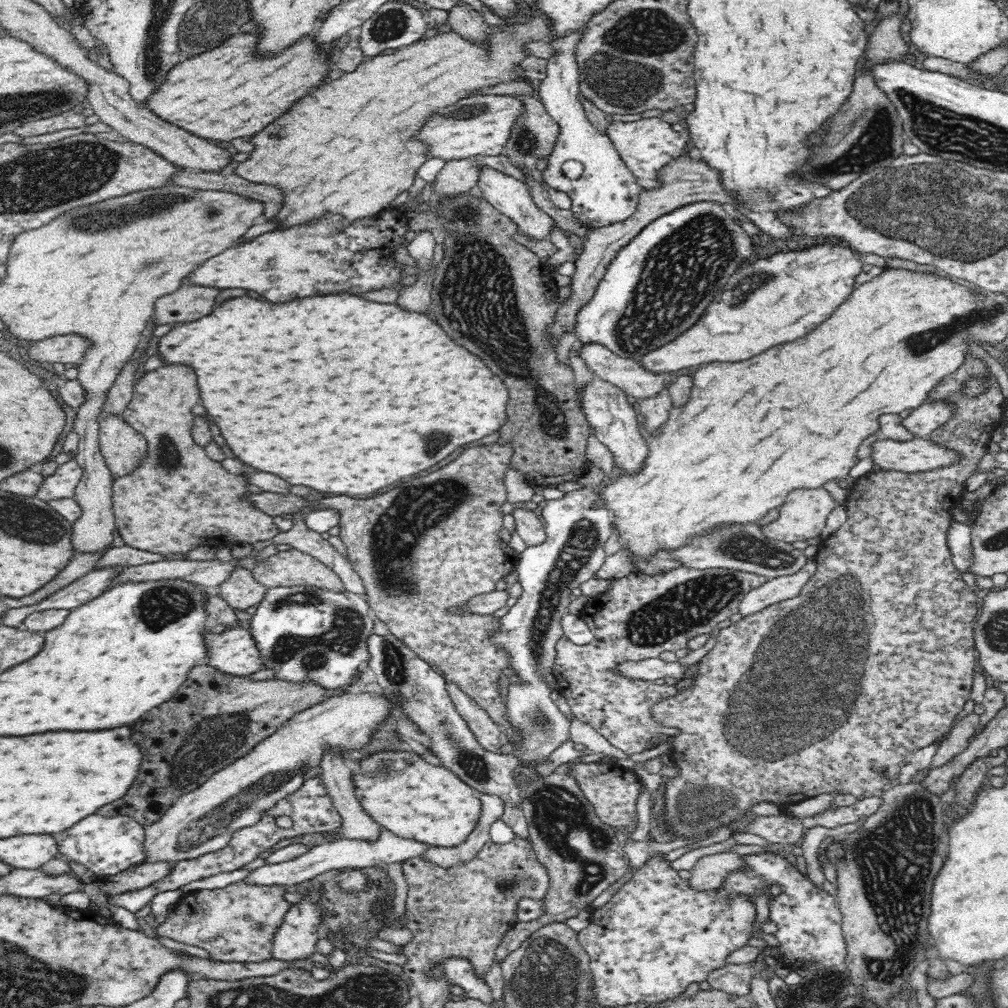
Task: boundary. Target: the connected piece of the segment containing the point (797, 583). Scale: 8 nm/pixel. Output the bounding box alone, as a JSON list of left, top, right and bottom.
[737,558,817,617]

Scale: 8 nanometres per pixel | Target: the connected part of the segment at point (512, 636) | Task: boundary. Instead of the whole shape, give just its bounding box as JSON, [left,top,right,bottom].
[492,486,614,764]

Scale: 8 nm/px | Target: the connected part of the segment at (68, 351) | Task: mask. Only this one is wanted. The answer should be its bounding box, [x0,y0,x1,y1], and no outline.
[27,334,92,366]

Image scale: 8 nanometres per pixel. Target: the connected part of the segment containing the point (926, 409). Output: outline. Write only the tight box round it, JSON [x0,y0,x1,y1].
[902,399,954,438]

